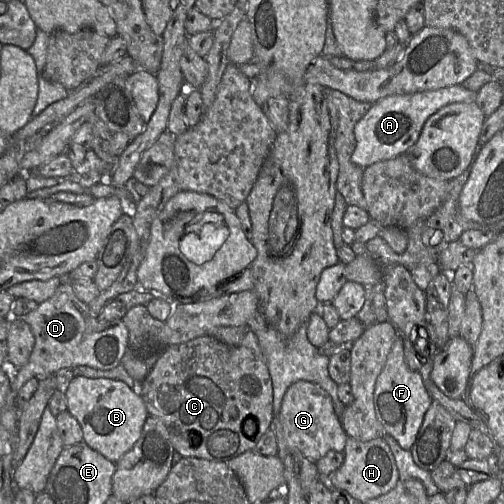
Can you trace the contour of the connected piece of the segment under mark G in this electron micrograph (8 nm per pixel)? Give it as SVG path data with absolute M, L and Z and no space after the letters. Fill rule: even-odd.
M303 380L292 384L284 395L278 416L290 453L298 451L315 463L329 451L344 451L348 436L335 413L330 395L318 385Z

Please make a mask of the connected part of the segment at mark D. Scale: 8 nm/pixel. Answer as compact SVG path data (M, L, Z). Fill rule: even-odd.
M62 281L49 299L39 303L36 309L23 316L22 319L30 326L34 336L34 346L29 361L19 369L16 369L11 362L6 361L1 367L9 379L15 398L21 387L29 379L43 380L50 375L54 375L62 368L89 366L99 370L111 370L121 364L122 358L128 349L129 332L123 320L105 321L90 316L88 304L77 298L74 289L68 282Z

